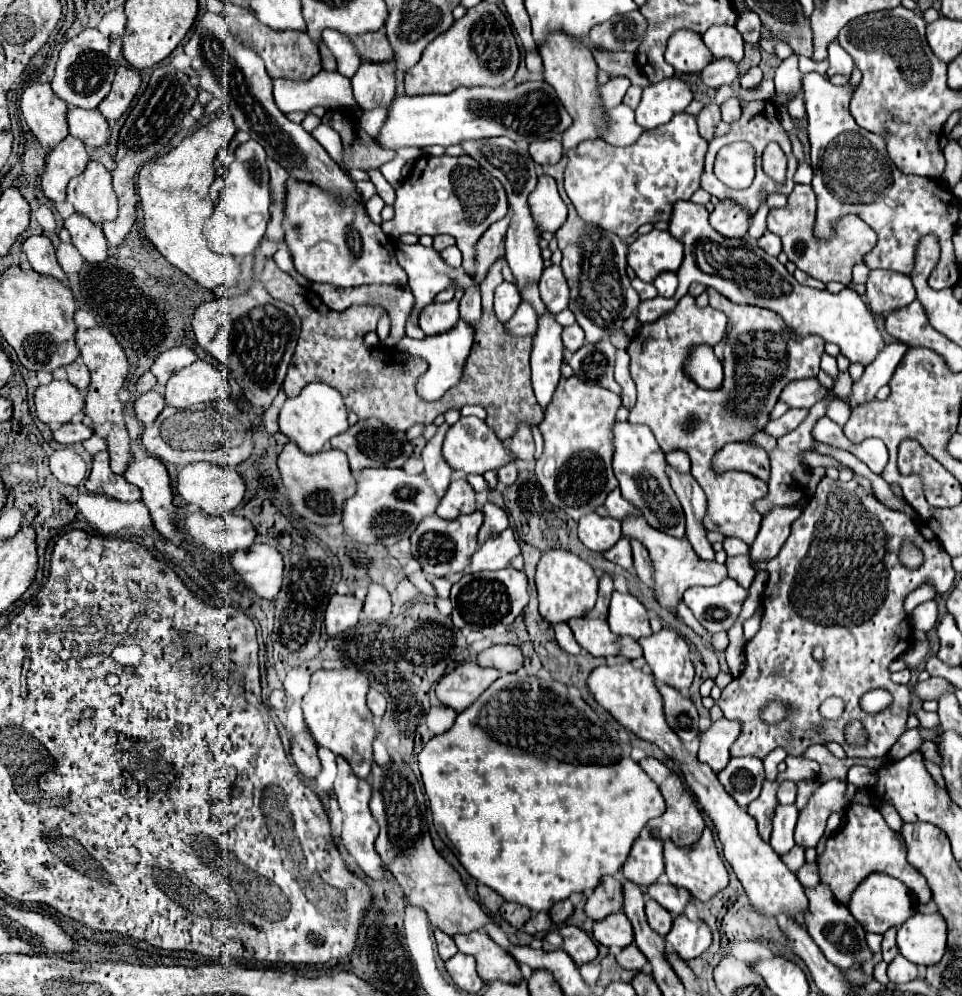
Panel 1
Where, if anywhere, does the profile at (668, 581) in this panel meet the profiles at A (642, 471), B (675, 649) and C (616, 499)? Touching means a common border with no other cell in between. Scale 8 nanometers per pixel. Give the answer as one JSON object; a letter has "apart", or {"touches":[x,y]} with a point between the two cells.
{"A":{"touches":[659,530]},"B":"apart","C":{"touches":[627,516]}}

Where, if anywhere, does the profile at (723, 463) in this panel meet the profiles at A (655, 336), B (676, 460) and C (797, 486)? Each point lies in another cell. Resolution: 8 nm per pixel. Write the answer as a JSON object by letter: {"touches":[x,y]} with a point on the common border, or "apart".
{"A":{"touches":[733,469]},"B":"apart","C":{"touches":[769,467]}}

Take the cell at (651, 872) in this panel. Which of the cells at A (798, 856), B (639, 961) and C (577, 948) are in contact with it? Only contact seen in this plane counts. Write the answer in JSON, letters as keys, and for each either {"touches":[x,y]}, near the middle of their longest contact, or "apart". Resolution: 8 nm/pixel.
{"A":"apart","B":"apart","C":"apart"}

